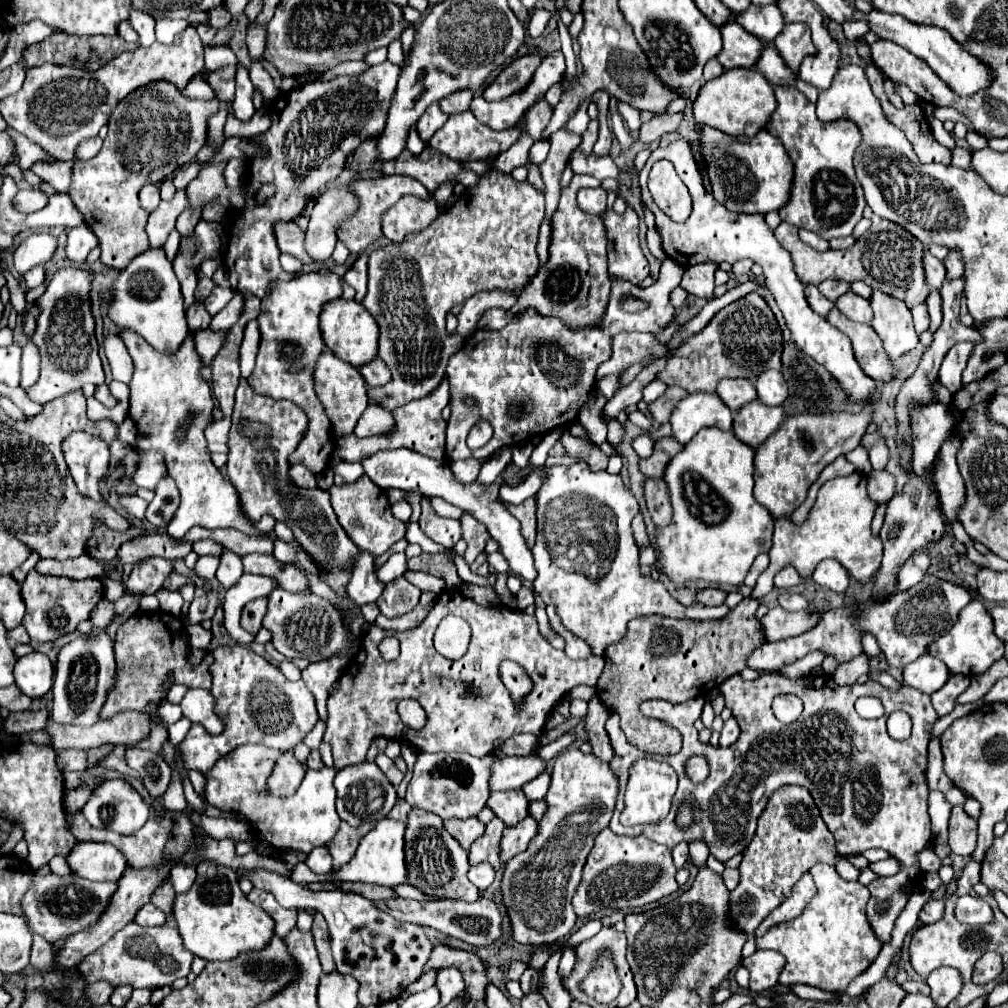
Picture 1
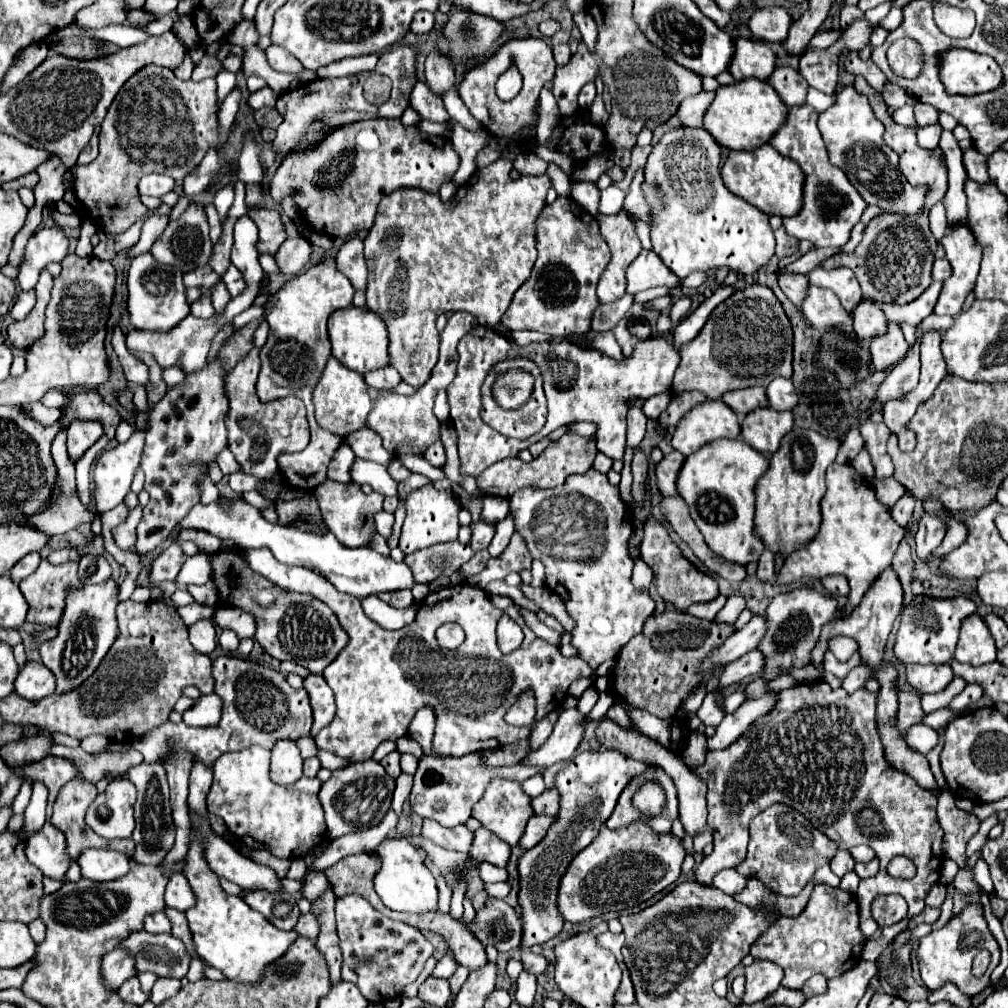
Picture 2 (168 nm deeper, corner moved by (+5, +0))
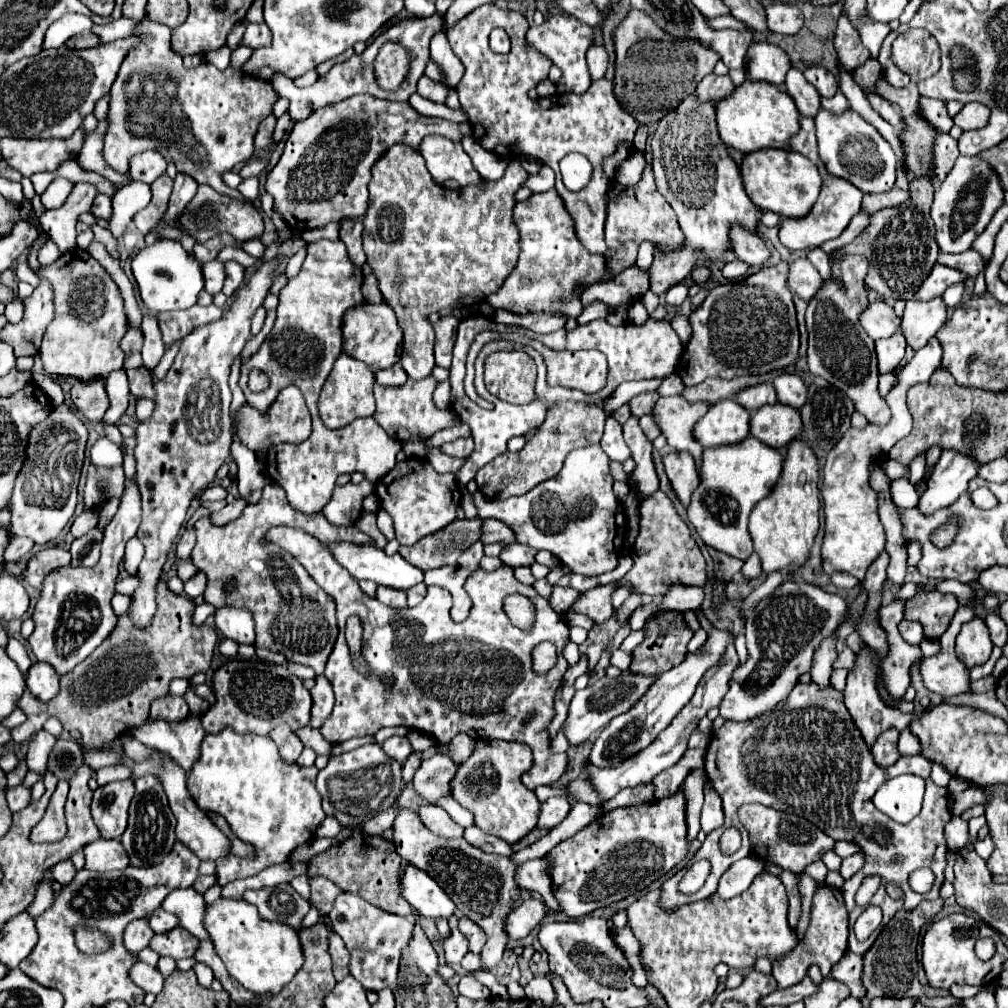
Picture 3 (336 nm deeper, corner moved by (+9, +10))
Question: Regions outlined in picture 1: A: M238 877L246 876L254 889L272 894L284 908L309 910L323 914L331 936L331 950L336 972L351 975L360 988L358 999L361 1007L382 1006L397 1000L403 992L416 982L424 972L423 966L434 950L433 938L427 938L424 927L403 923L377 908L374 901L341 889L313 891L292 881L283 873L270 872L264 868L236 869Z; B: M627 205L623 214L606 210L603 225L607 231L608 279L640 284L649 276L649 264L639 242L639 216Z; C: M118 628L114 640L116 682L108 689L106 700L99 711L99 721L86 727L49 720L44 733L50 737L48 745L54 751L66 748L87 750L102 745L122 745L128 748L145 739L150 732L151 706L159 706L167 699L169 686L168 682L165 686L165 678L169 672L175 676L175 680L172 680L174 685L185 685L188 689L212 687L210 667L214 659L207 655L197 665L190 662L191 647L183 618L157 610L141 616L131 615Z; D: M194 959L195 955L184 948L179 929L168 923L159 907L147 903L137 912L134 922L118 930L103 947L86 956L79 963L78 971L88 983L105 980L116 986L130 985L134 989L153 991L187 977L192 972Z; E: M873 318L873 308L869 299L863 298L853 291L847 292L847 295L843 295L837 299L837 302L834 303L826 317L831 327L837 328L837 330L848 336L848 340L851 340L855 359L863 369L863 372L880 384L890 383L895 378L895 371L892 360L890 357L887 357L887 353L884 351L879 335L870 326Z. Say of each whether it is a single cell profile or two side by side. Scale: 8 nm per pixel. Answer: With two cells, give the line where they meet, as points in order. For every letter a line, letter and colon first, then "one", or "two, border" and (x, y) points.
A: one
B: one
C: two, border (149, 715), (139, 714), (135, 710), (126, 710), (99, 721)
D: two, border (134, 922), (143, 926), (167, 923)
E: two, border (833, 305), (850, 319), (869, 324)

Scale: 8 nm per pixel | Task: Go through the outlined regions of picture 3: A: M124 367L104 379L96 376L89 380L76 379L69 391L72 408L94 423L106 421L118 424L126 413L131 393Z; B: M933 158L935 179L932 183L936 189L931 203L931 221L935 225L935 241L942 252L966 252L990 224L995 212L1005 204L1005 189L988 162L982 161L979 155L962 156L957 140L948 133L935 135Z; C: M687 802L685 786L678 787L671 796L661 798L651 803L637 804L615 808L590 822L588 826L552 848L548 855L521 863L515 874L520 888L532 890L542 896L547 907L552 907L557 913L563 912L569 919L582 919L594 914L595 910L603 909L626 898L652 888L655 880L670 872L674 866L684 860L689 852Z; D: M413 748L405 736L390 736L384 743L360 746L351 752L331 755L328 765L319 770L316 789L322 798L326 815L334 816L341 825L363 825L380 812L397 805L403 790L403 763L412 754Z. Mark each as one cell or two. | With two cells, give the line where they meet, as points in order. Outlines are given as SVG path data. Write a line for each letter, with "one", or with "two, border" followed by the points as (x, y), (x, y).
A: two, border (105, 379), (108, 407), (105, 410), (103, 420)
B: two, border (960, 154), (945, 177), (936, 186)
C: two, border (547, 855), (547, 874), (550, 880), (550, 892), (563, 911)
D: two, border (381, 745), (381, 749), (387, 755), (402, 763)

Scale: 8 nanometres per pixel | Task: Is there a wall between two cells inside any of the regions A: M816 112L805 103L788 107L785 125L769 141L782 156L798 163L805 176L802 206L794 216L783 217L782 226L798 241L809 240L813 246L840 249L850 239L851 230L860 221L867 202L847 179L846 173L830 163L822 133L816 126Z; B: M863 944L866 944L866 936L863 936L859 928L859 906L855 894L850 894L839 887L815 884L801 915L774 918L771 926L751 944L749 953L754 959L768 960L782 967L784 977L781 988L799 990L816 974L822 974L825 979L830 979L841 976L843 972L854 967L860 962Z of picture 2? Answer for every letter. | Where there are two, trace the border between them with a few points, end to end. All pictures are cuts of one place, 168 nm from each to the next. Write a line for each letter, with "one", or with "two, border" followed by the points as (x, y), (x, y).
A: one
B: one

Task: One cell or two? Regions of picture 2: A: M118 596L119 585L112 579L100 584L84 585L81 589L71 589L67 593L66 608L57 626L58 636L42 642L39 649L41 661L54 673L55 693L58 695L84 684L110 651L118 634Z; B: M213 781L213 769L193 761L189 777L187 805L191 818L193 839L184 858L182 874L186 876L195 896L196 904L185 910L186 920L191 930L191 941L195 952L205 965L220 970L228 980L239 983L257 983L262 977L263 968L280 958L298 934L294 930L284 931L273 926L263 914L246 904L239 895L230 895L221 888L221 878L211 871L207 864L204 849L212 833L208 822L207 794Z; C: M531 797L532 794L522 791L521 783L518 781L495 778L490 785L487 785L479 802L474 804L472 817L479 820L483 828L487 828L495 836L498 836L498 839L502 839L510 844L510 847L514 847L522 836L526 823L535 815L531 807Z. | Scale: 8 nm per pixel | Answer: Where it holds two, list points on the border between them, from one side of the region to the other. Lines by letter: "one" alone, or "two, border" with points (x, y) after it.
A: one
B: one
C: one

